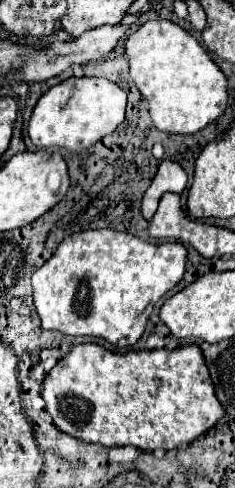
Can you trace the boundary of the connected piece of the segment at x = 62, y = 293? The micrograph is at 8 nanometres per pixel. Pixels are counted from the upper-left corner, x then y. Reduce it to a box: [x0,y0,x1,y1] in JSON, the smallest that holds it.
[32,230,186,348]

